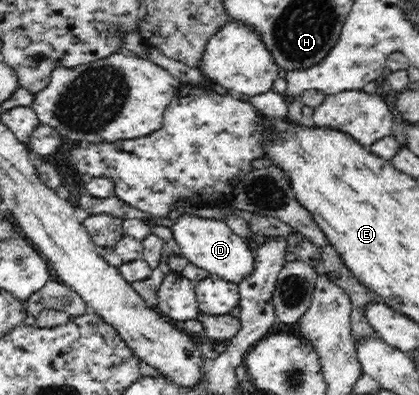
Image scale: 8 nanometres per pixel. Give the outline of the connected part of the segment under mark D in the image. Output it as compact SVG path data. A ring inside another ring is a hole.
M182 211L174 220L167 222L167 226L172 230L173 239L179 244L182 254L189 262L207 270L211 276L239 284L253 273L254 251L244 237L238 236L224 220L204 218Z

